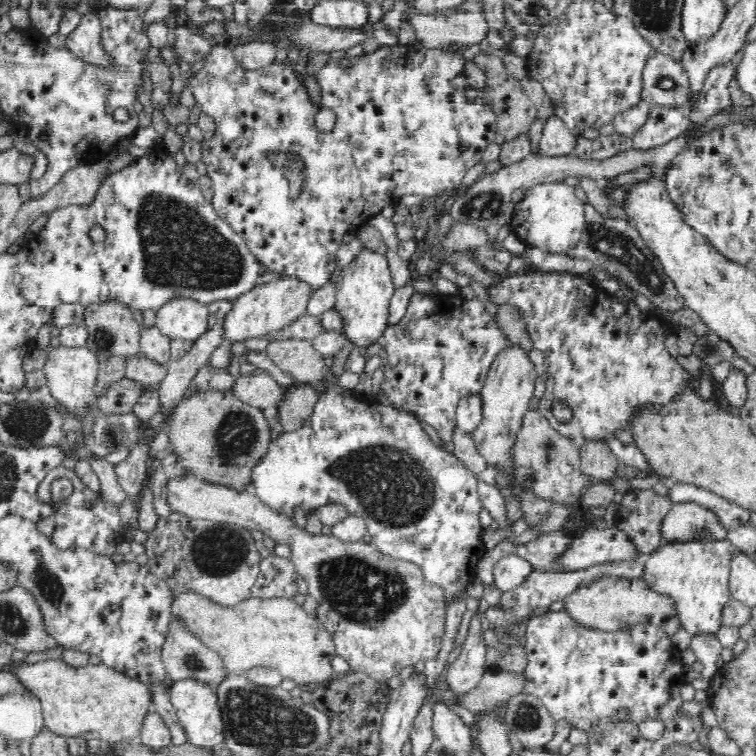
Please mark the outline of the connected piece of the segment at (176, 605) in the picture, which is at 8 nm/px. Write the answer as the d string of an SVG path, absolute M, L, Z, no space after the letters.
M175 593L171 609L172 612L180 613L184 617L190 631L194 631L196 637L220 655L226 672L242 674L244 670L250 670L250 668L276 668L284 678L292 678L303 685L316 684L316 682L323 684L338 676L332 664L334 658L338 656L333 634L326 630L315 613L306 612L293 598L264 599L250 596L232 607L224 607L208 602L199 594Z

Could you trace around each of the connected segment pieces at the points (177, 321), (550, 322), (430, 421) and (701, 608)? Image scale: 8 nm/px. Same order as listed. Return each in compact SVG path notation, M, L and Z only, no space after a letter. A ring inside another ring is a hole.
M174 298L158 310L155 320L155 326L170 339L194 343L209 330L210 307L194 299Z
M527 270L516 274L499 274L497 275L496 282L492 282L488 288L485 288L485 295L494 306L503 306L506 309L514 310L514 313L526 324L526 334L528 334L533 350L544 354L545 362L548 365L544 373L546 377L545 393L539 400L537 411L547 418L547 421L554 431L558 432L558 434L566 439L596 441L615 437L616 434L622 432L622 430L628 430L628 428L632 429L632 422L634 422L638 416L645 414L646 410L659 410L659 412L662 412L662 410L665 410L668 406L678 404L678 400L680 400L688 390L692 390L692 388L697 390L698 379L701 375L692 374L688 368L684 368L684 366L670 354L670 350L668 350L668 346L666 346L666 340L670 340L670 336L677 336L678 338L678 334L681 334L687 329L678 322L666 321L658 312L641 310L637 305L634 305L634 318L632 318L632 314L630 314L630 310L628 310L628 304L630 304L631 300L622 300L622 298L614 296L614 293L609 293L596 283L591 283L585 276L573 274L568 271L545 272L541 270ZM555 398L562 398L568 401L570 406L572 406L574 420L568 422L568 425L560 425L551 413L550 403Z
M415 292L403 318L386 329L378 346L386 352L381 389L388 401L414 411L448 444L457 430L457 404L470 394L479 394L494 361L510 350L513 342L478 297Z
M686 542L666 544L659 552L644 560L644 570L638 577L650 590L672 599L677 619L690 636L717 638L722 630L723 614L730 599L729 552L734 546L724 542Z

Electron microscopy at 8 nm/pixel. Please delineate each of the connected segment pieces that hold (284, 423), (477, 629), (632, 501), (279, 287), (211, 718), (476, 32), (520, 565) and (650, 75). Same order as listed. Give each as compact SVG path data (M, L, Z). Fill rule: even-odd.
M294 385L288 389L285 400L277 411L277 424L282 433L299 430L304 421L312 414L318 391L310 385Z
M474 614L461 653L448 665L447 683L459 696L470 694L485 673L486 644L481 635L480 619Z
M628 488L622 494L619 510L636 510L636 516L620 518L620 528L630 533L642 552L650 552L659 542L660 523L668 514L671 502L654 495L652 490Z
M287 275L276 282L256 286L254 290L242 294L233 301L230 312L220 320L223 343L238 344L252 338L261 338L266 334L280 334L283 328L290 326L299 316L306 314L308 308L306 304L310 294L312 294L310 285Z
M192 678L180 680L173 682L169 690L169 697L176 710L176 717L185 732L187 742L194 746L206 746L206 748L217 748L225 742L225 723L213 687L201 684Z
M450 10L446 14L436 13L414 16L412 24L418 38L418 45L438 49L444 43L460 45L480 44L491 25L482 12L461 12Z
M512 552L494 566L493 587L506 593L521 586L531 574L530 564L518 554Z
M652 49L645 58L641 70L644 92L660 105L678 105L688 102L687 74L674 57Z

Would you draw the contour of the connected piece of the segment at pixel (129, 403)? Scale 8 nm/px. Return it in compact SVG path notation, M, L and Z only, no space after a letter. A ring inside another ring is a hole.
M124 378L112 384L106 394L98 397L98 407L102 409L103 414L130 414L142 396L144 389L141 384Z

